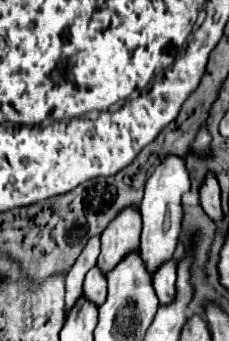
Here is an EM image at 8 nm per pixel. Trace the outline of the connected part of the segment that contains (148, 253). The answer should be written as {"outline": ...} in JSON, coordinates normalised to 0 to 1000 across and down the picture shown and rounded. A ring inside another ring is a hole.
{"outline":[[[738,455],[659,513],[633,548],[633,578],[607,601],[624,630],[624,683],[616,683],[616,748],[642,771],[651,801],[712,771],[712,760],[747,760],[764,742],[764,724],[782,713],[790,654],[799,654],[799,613],[790,613],[790,578],[825,560],[825,507],[808,496],[808,472],[764,466]]]}

